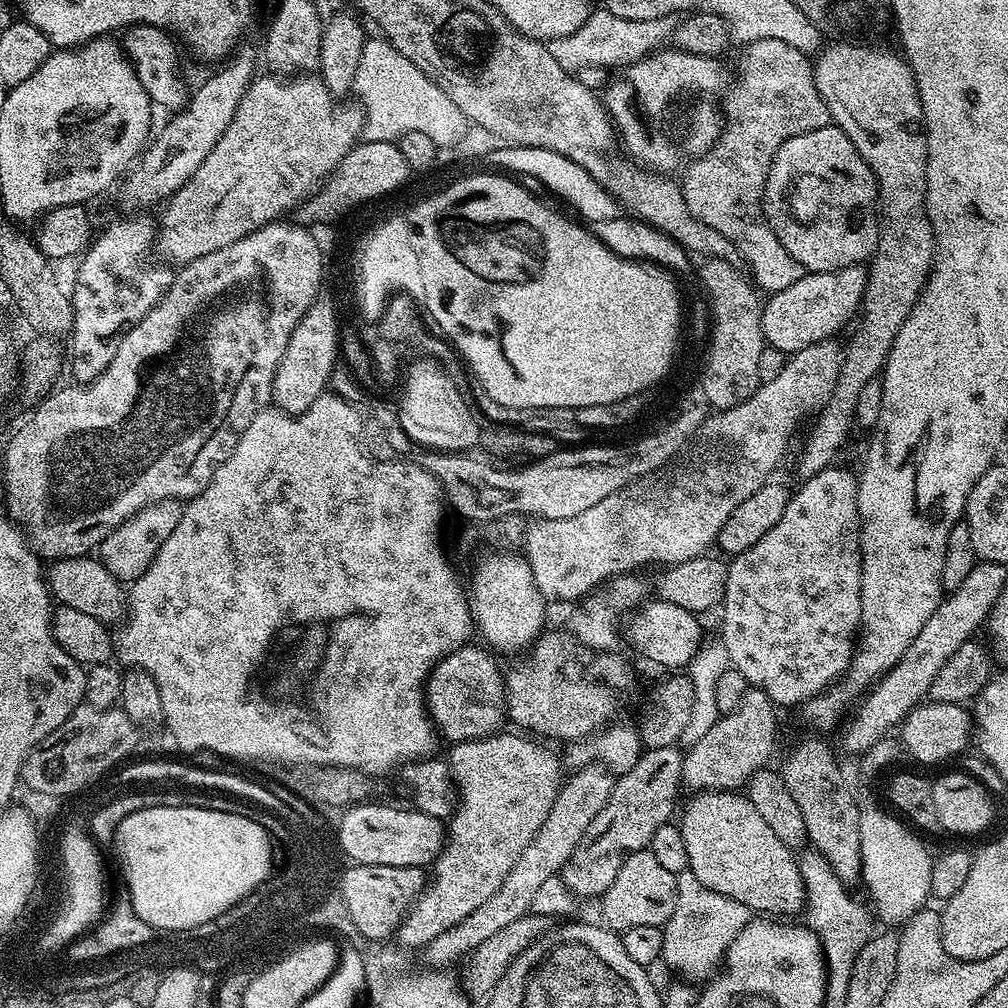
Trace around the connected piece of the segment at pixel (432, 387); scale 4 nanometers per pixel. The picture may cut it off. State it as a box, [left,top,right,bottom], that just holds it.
[397,356,480,453]

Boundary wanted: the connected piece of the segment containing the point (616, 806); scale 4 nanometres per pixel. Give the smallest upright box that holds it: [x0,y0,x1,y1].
[562,747,684,898]

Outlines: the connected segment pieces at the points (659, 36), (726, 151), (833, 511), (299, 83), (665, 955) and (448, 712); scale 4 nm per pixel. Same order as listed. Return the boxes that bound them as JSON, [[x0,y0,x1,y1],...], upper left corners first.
[[550,6,674,74],[682,40,830,294],[720,466,862,706],[154,74,364,266],[662,874,754,982],[424,642,506,742]]

